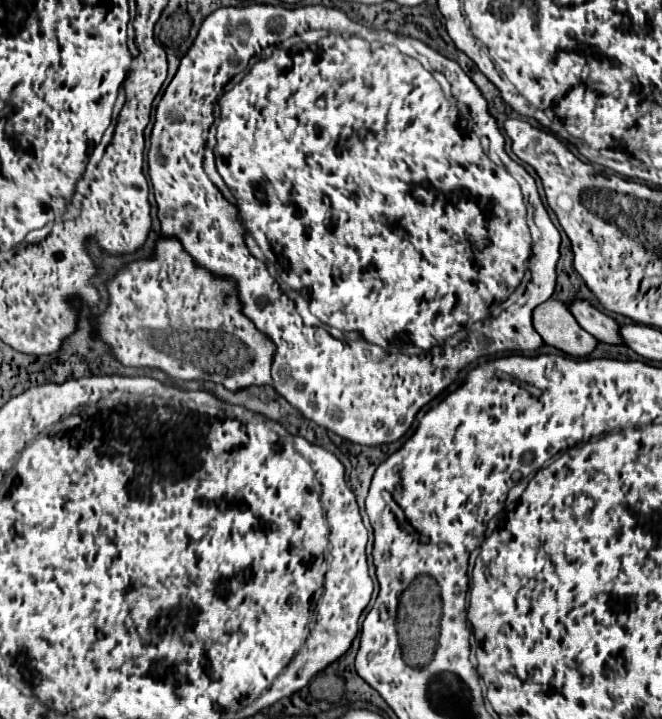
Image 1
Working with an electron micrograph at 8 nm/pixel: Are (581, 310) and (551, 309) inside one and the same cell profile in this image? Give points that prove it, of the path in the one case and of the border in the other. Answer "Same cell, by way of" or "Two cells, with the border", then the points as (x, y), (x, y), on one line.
Two cells, with the border (567, 305), (568, 310), (576, 318), (578, 324), (599, 341)

